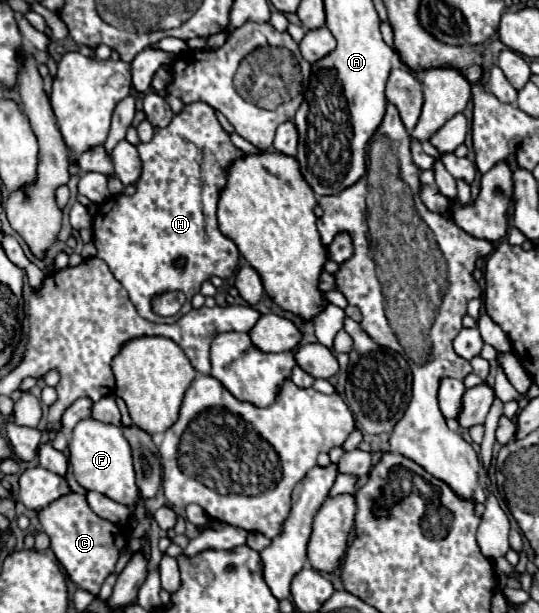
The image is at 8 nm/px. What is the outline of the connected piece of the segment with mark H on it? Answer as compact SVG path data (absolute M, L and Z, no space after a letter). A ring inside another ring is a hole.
M207 103L185 105L181 113L173 115L167 127L163 129L155 127L153 139L149 143L139 143L137 151L143 161L143 173L141 173L141 179L137 181L137 193L133 197L115 195L107 199L105 205L101 203L97 207L97 213L93 219L97 257L101 257L109 265L115 279L127 289L133 305L137 307L143 319L153 323L175 323L181 315L191 311L189 299L199 291L203 281L211 279L213 275L227 279L237 269L239 249L231 239L227 239L219 231L215 209L217 209L219 191L225 185L225 169L233 159L241 157L243 151L231 143L229 133L219 125L215 117L215 109L209 107ZM201 175L203 175L203 211L201 211ZM175 257L187 259L185 269L177 269L173 265ZM167 291L183 291L187 297L183 309L173 317L161 317L153 311L153 299Z

